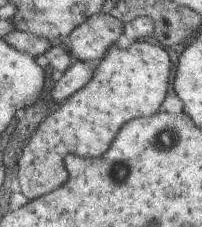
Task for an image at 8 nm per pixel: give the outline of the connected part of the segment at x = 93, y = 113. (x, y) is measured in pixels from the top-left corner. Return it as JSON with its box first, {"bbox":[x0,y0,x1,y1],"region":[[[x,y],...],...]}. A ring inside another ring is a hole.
{"bbox":[16,40,169,200],"region":[[[135,40],[127,47],[118,47],[113,42],[103,57],[93,65],[87,83],[58,103],[49,117],[42,119],[35,131],[27,137],[26,145],[17,160],[16,190],[32,200],[57,189],[67,181],[63,155],[101,155],[123,121],[157,113],[161,99],[165,99],[167,93],[169,69],[169,57],[165,49],[159,47],[159,42]]]}

